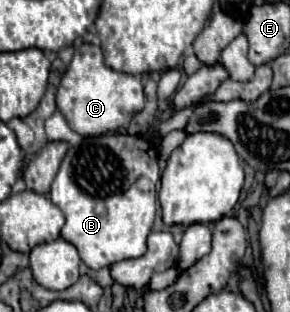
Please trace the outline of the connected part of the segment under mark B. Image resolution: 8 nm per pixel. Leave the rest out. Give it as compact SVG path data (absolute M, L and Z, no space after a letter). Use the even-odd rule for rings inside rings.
M107 133L69 147L51 185L51 201L67 219L61 237L77 247L87 267L109 267L123 259L141 257L147 251L147 235L157 211L157 179L157 149L145 137Z

